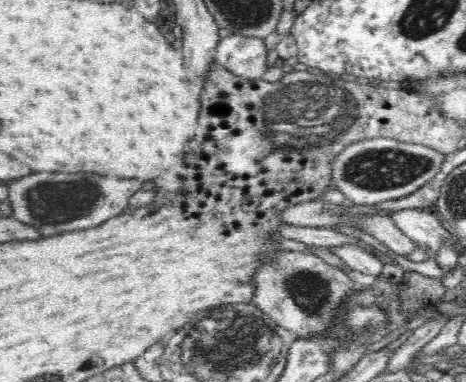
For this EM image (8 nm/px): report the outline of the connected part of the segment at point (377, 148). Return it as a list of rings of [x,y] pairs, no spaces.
[[[366,138],[346,146],[332,160],[332,183],[353,204],[376,206],[380,202],[410,196],[432,180],[442,168],[445,154],[423,144],[400,142],[394,138]]]

